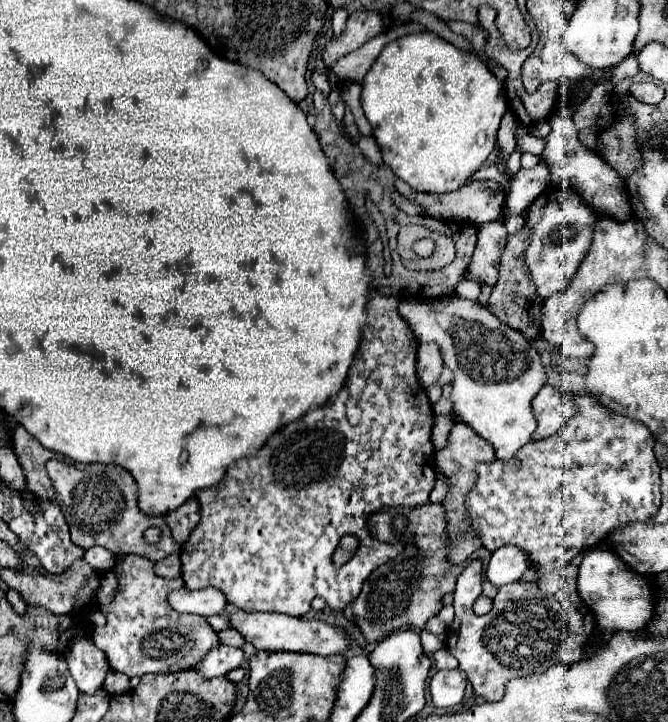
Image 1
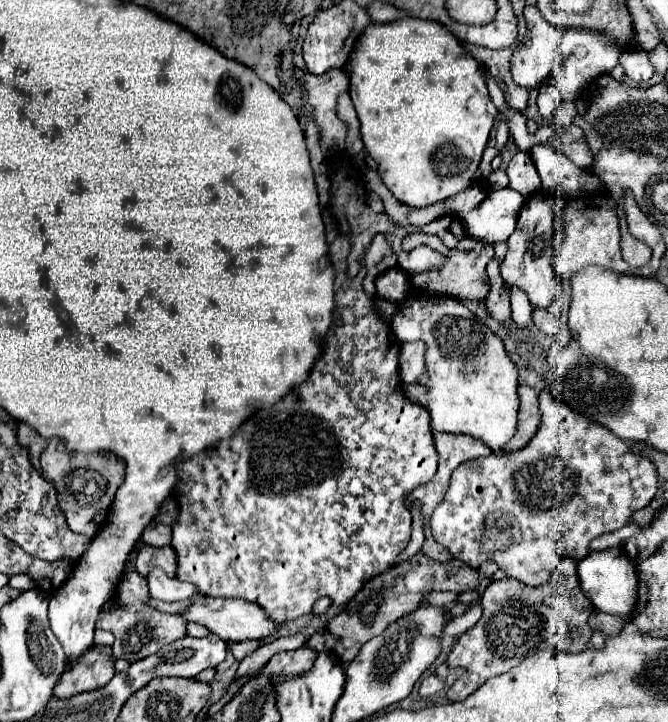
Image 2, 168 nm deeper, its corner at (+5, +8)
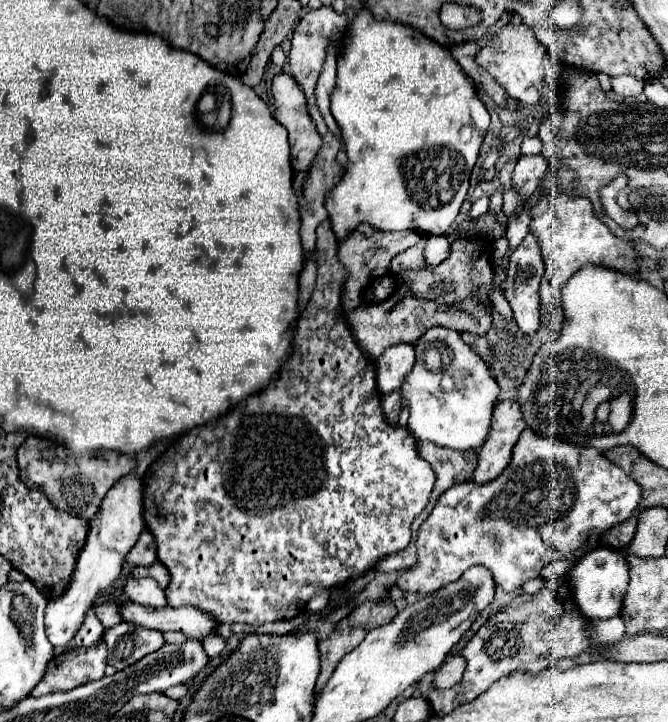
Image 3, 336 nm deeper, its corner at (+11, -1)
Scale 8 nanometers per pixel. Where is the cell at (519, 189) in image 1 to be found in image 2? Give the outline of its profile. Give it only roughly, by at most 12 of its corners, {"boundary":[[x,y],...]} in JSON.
{"boundary":[[490,191],[462,217],[466,233],[486,243],[508,239],[524,195]]}

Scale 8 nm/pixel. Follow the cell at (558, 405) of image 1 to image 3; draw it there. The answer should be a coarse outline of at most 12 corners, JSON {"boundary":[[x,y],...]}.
{"boundary":[[516,400],[496,404],[488,440],[478,448],[474,484],[508,466],[526,424]]}

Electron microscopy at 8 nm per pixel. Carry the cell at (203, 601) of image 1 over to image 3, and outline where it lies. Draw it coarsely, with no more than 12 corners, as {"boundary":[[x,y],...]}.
{"boundary":[[128,578],[126,600],[166,606],[164,590],[154,578]]}

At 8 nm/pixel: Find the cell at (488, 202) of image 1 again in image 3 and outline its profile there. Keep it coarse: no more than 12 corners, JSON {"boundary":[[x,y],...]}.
{"boundary":[[352,232],[338,246],[348,276],[342,304],[352,312],[416,232]]}

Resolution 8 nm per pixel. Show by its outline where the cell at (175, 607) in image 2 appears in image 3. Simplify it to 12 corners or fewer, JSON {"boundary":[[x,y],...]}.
{"boundary":[[116,600],[96,604],[104,628],[122,622]]}

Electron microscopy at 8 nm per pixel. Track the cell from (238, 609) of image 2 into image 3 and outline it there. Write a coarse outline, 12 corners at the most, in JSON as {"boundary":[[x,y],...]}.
{"boundary":[[118,604],[124,622],[188,638],[214,634],[214,622],[196,608]]}

